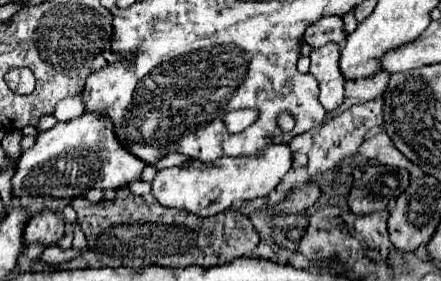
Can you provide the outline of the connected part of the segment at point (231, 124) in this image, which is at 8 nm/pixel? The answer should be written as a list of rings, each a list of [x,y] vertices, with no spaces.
[[[241,109],[226,113],[223,120],[229,133],[236,134],[242,132],[248,126],[254,123],[257,117],[258,112],[256,110]]]

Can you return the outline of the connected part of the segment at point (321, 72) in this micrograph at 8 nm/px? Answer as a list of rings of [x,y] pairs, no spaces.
[[[327,43],[325,47],[311,51],[311,69],[309,73],[319,81],[319,101],[331,113],[343,103],[343,85],[345,77],[339,69],[339,47]]]

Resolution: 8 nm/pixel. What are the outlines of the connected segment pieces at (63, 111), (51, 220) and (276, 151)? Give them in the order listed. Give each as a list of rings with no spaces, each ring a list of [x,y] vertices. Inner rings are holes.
[[[81,93],[69,97],[69,99],[63,99],[61,103],[57,103],[55,111],[53,111],[53,117],[57,121],[69,121],[69,119],[75,119],[79,115],[83,115],[85,107],[83,107],[83,99],[81,99]]]
[[[43,209],[27,221],[23,237],[25,237],[27,245],[31,245],[31,243],[43,243],[43,245],[57,243],[63,237],[63,227],[65,227],[63,219],[57,213]]]
[[[269,145],[261,155],[221,157],[215,163],[189,161],[189,165],[159,171],[151,181],[151,193],[163,207],[185,209],[197,217],[213,217],[231,205],[267,197],[291,169],[291,163],[293,153],[289,145]]]

